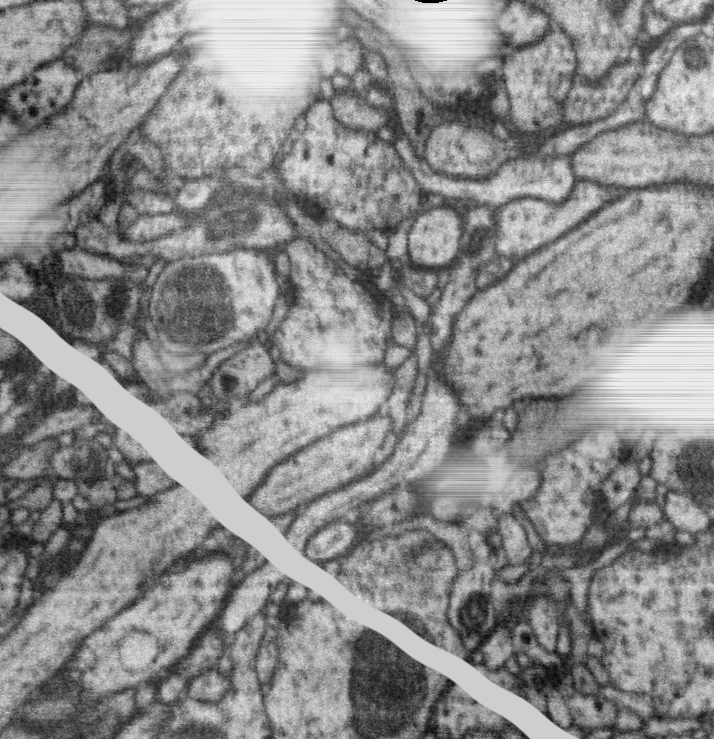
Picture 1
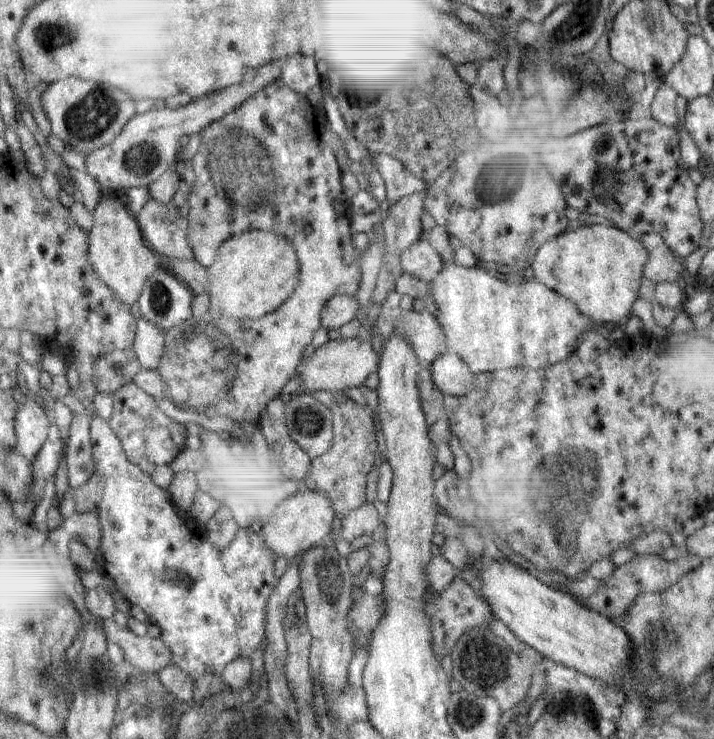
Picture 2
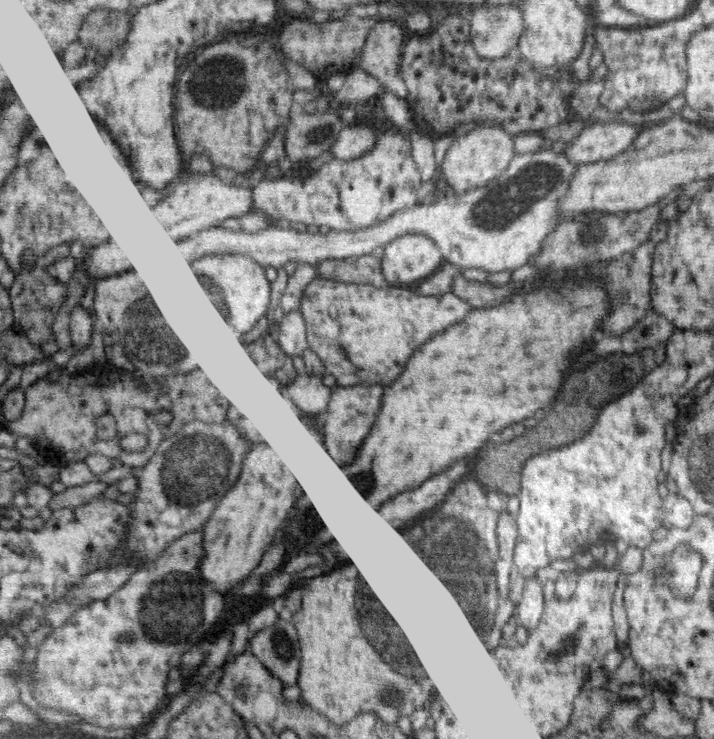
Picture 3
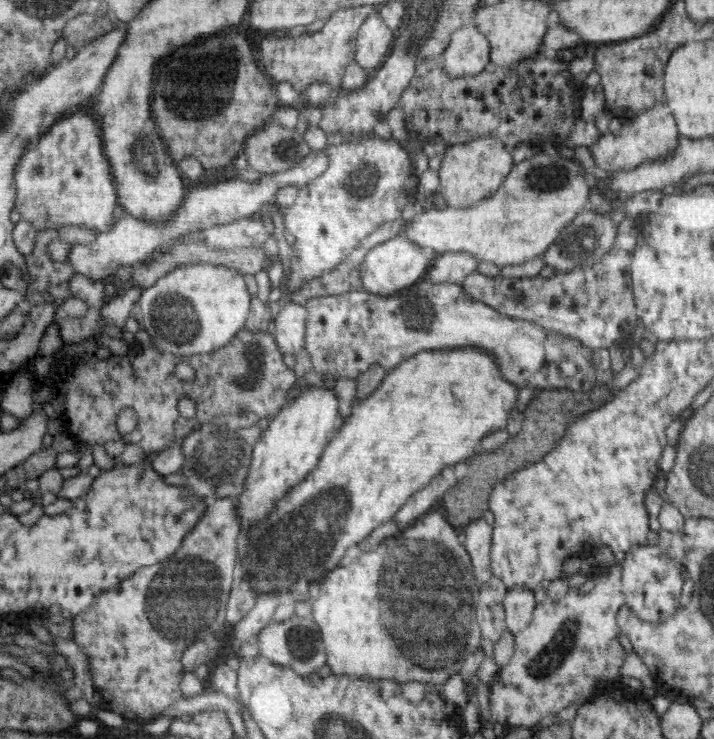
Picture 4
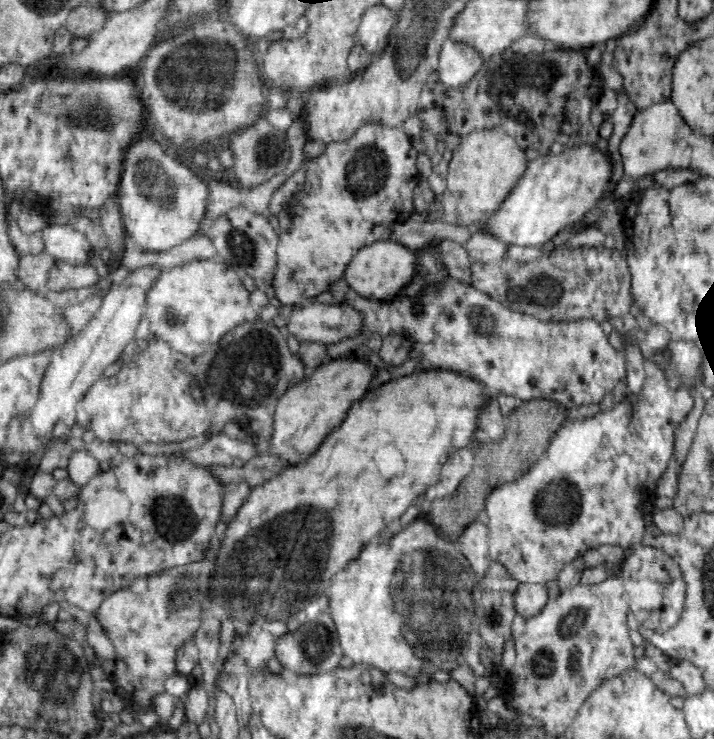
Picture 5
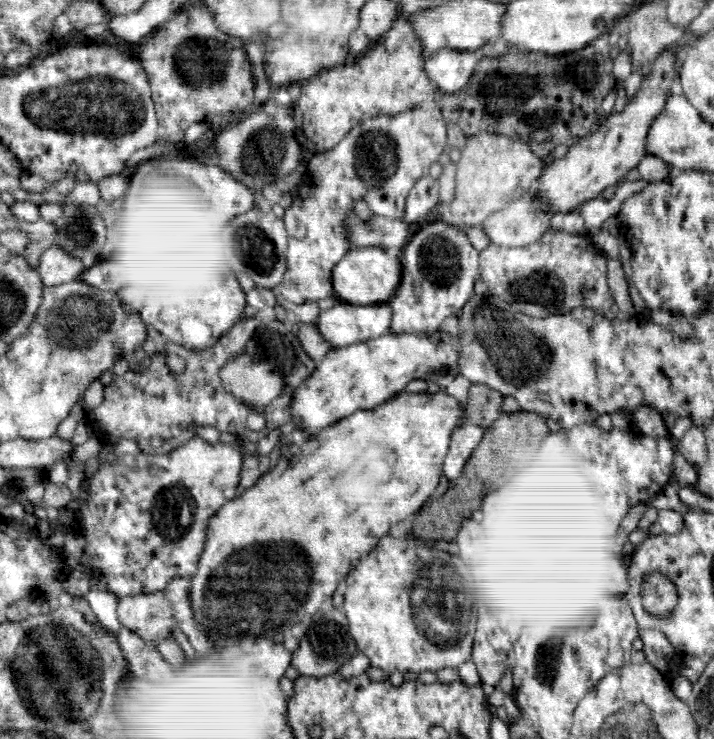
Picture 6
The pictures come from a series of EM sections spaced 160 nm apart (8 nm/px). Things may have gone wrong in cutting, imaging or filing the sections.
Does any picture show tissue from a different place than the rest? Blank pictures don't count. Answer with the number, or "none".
2

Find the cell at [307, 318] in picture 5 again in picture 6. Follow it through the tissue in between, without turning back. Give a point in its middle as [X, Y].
[347, 324]

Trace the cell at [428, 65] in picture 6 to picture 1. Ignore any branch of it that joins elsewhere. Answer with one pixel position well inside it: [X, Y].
[521, 24]

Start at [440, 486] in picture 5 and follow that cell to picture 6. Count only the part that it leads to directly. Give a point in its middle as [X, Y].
[465, 438]

